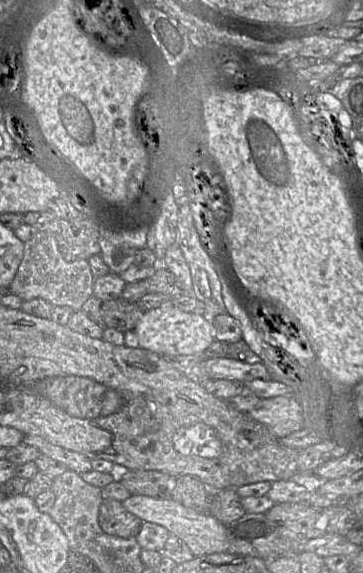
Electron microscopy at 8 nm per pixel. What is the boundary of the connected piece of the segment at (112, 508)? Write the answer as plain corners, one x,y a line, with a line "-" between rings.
103,499
99,507
99,525
109,535
121,538
136,536
142,521
127,511
122,502
114,499

